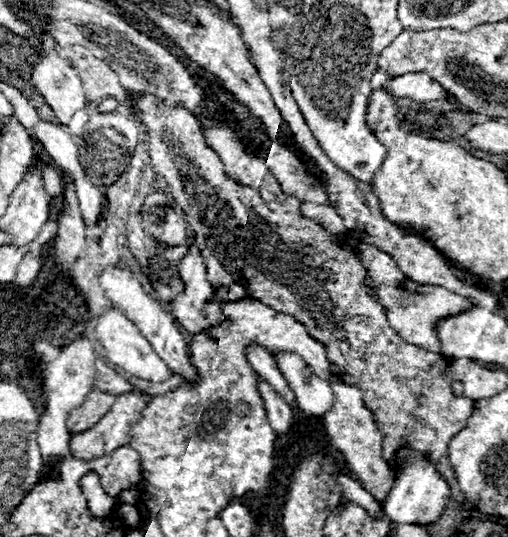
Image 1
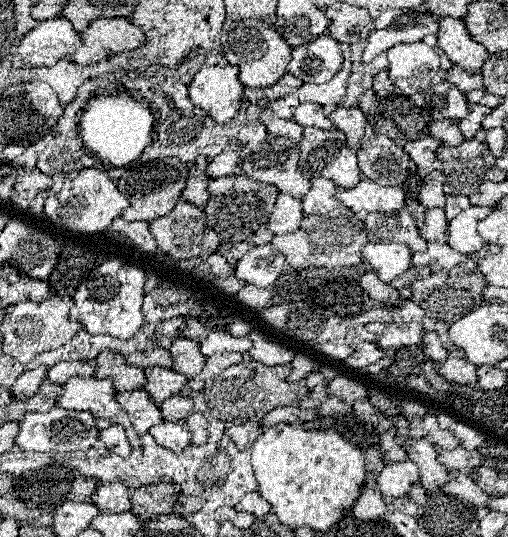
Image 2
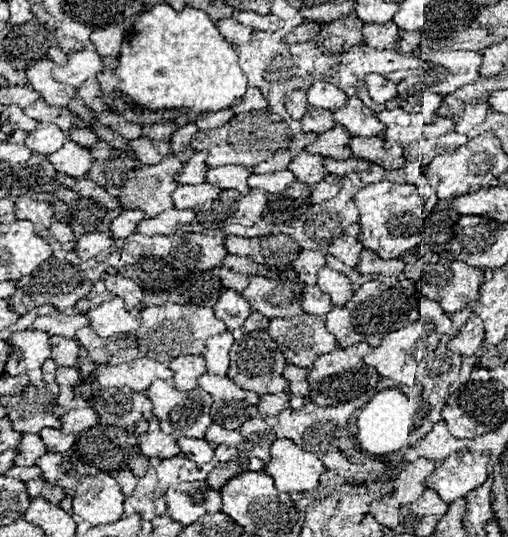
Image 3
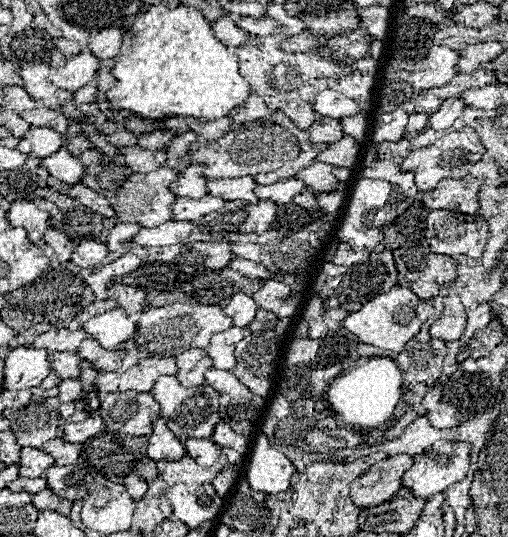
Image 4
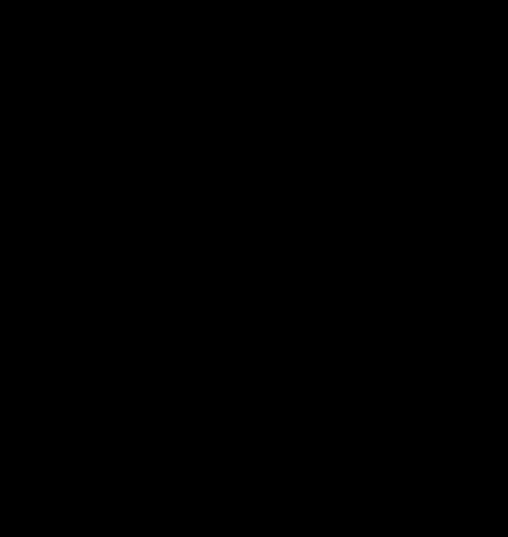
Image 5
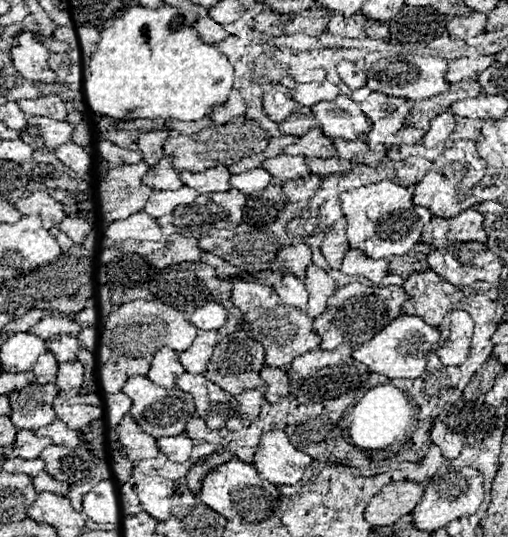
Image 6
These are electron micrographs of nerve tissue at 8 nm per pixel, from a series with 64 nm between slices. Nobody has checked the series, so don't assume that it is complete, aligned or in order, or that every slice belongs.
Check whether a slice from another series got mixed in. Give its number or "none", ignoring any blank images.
1

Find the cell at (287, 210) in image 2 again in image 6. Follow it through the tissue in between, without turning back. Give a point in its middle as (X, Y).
(195, 360)

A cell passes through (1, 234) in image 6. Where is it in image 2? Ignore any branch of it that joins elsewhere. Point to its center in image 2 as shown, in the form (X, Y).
(488, 334)

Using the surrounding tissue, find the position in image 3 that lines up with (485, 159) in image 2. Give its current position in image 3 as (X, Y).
(21, 416)

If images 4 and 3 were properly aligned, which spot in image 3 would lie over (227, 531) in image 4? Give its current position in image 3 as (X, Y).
(249, 536)

